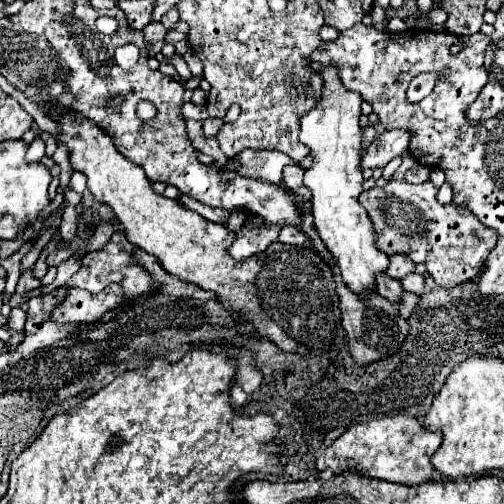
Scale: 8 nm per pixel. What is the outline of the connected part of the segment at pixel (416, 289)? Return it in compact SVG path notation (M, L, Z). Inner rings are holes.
M408 274L406 278L402 278L402 286L406 292L420 296L424 292L424 276L422 274Z

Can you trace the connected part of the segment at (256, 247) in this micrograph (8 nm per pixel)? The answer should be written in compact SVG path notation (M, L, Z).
M248 210L234 212L224 226L238 234L234 244L228 248L230 256L236 260L244 260L252 254L266 250L268 244L278 240L278 232L280 232L280 226L272 226Z

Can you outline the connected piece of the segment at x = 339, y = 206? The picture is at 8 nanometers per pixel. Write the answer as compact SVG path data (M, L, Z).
M322 68L324 98L300 118L300 140L316 158L304 176L304 184L312 192L312 216L318 236L334 256L342 272L344 284L358 296L376 290L376 276L388 268L388 256L376 248L376 234L366 210L358 204L362 192L360 144L362 128L358 126L362 96L342 86L334 68Z

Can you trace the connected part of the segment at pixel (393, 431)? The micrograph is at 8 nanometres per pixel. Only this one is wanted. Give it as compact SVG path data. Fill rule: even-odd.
M386 416L386 418L374 418L370 422L360 422L344 432L336 442L332 442L326 448L326 456L330 464L324 464L324 468L334 470L336 474L340 470L350 470L364 474L368 478L388 480L396 484L406 486L418 486L426 482L432 474L430 458L440 448L442 434L440 432L426 432L420 428L420 422L410 416Z

